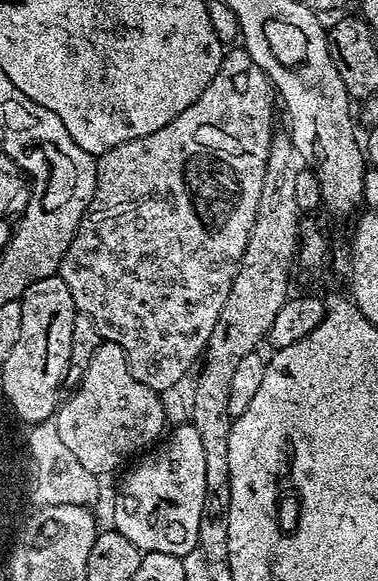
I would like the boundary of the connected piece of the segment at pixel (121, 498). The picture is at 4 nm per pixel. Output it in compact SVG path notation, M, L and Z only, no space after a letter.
M185 422L173 427L163 442L145 451L136 462L137 464L125 474L124 481L116 492L116 505L112 508L112 520L116 523L113 524L115 531L130 538L130 542L134 542L134 546L138 546L141 553L161 552L183 557L186 551L184 536L193 535L204 505L206 458L202 454L202 438L198 438L198 430L194 430L191 422Z

